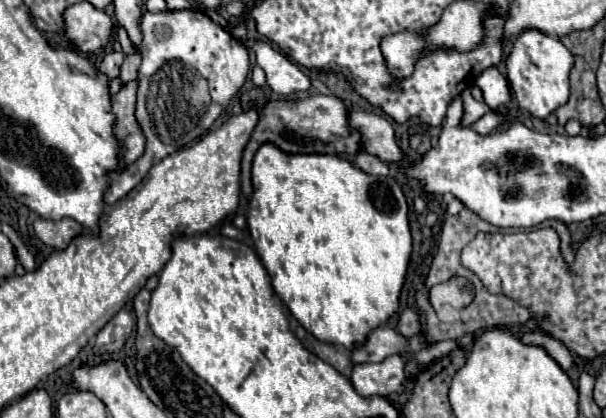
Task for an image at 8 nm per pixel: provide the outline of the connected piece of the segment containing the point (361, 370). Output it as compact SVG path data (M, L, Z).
M390 355L380 363L354 365L352 385L360 395L390 395L402 391L404 381L404 357Z

